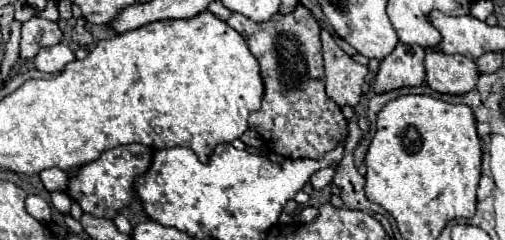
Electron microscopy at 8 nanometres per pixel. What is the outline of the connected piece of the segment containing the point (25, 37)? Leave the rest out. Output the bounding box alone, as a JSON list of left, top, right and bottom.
[21,18,61,58]

